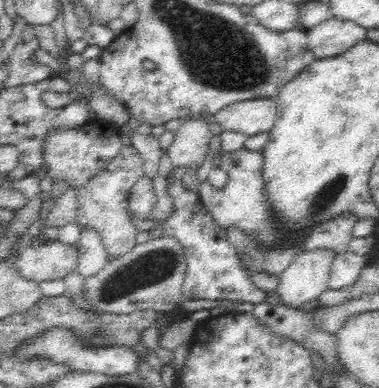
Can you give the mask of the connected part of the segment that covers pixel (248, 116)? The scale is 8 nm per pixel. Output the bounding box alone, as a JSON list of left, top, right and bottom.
[213,97,278,136]

